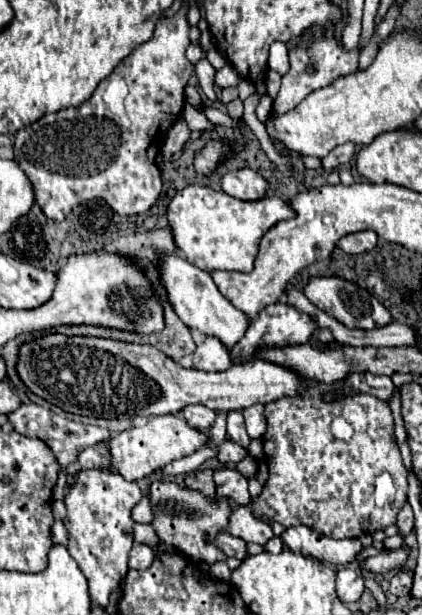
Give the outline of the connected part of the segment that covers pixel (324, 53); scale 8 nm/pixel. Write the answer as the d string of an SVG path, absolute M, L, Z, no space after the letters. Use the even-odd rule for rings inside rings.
M322 38L322 40L312 40L308 46L298 46L290 50L290 72L282 76L282 88L272 104L274 114L286 114L288 110L296 108L300 100L304 100L310 92L324 88L332 84L336 78L354 74L358 70L358 50L344 52L342 44L336 42L334 38Z

